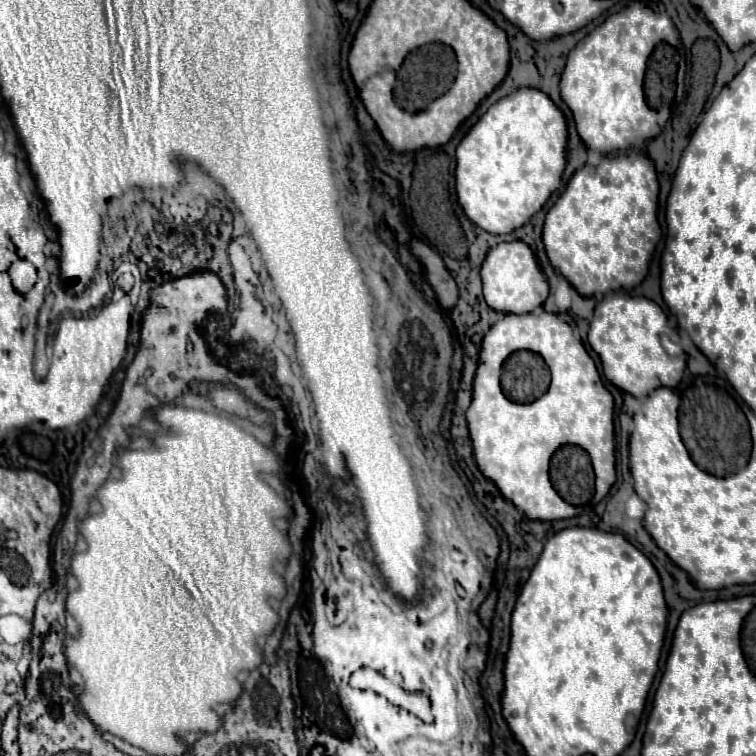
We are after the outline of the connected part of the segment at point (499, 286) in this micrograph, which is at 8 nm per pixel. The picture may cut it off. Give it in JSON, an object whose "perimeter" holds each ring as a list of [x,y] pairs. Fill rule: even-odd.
{"perimeter":[[[501,242],[487,252],[481,266],[483,298],[489,308],[501,314],[529,314],[539,310],[549,294],[545,276],[541,274],[531,248],[523,242]]]}

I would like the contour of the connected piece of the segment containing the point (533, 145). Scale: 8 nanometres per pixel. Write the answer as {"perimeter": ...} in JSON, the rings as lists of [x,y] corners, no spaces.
{"perimeter":[[[519,88],[517,92],[497,100],[479,122],[467,132],[457,146],[455,158],[455,194],[467,218],[489,234],[509,234],[521,228],[535,212],[543,208],[549,196],[559,188],[565,170],[567,124],[563,114],[547,94],[535,88]]]}

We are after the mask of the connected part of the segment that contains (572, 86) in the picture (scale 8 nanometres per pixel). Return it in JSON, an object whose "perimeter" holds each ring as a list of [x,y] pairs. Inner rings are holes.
{"perimeter":[[[635,1],[609,16],[569,52],[559,90],[573,112],[577,134],[587,150],[601,154],[627,152],[637,142],[647,142],[661,134],[665,116],[649,110],[643,96],[647,58],[657,44],[679,44],[673,22],[667,14],[656,14],[648,4]]]}

